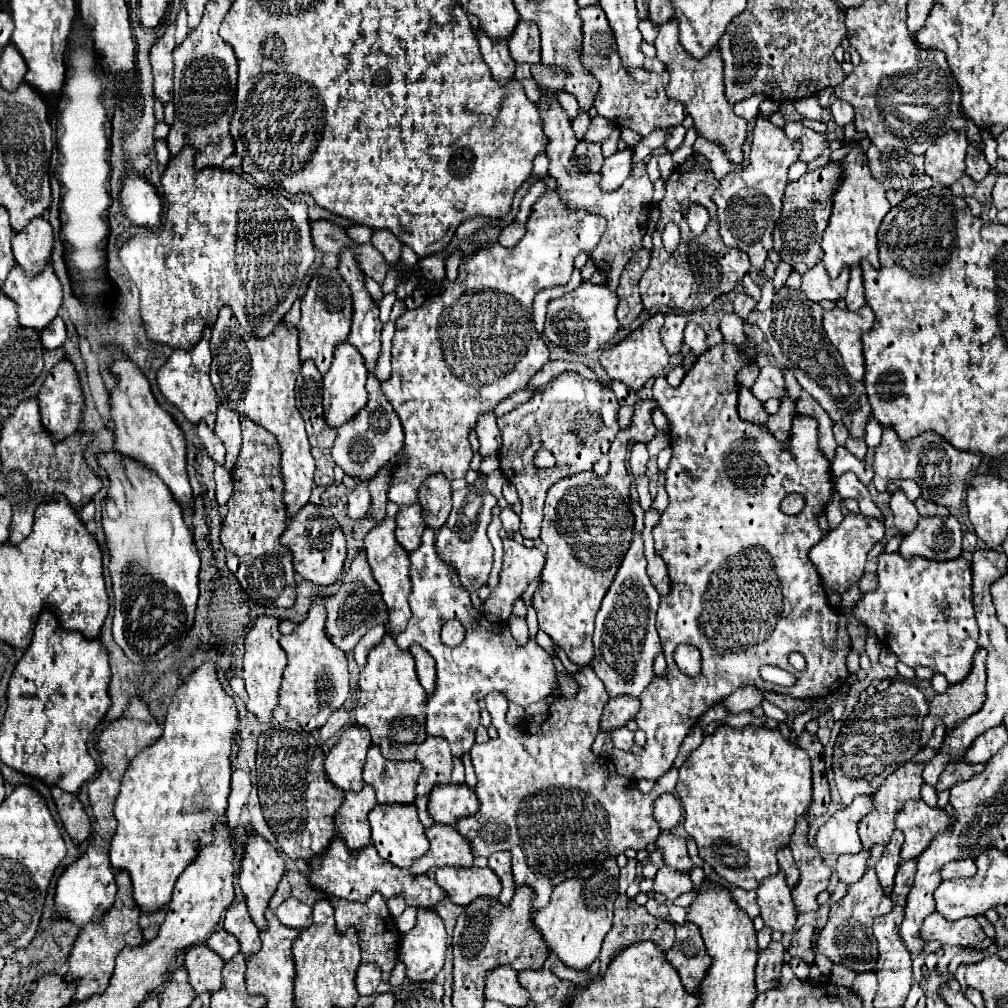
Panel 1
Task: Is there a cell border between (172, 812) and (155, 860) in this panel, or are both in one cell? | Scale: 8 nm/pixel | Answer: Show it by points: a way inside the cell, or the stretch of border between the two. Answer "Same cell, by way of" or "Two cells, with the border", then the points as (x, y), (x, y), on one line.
Same cell, by way of (161, 837)

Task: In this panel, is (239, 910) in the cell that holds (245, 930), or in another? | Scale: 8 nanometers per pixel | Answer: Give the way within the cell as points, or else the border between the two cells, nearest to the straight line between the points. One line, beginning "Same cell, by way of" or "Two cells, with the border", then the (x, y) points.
Same cell, by way of (244, 920)

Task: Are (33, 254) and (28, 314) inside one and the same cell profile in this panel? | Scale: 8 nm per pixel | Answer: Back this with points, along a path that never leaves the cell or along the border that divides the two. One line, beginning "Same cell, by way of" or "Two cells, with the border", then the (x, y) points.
Two cells, with the border (16, 263), (19, 263), (26, 273), (35, 275), (44, 269), (45, 264), (50, 261)

